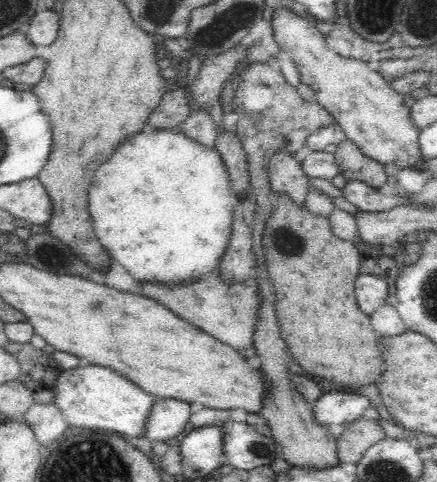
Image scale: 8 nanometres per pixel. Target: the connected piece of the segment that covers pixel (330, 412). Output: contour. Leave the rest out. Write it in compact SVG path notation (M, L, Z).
M327 391L313 403L315 420L323 426L332 423L347 425L355 421L370 406L369 399L355 391Z

